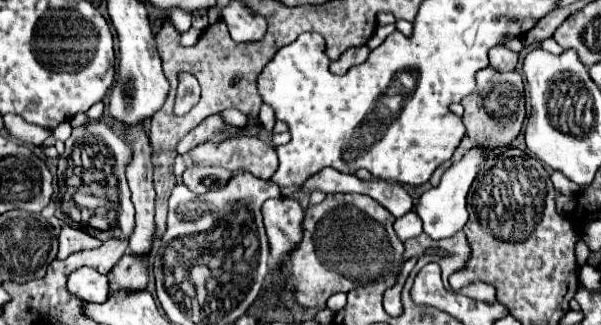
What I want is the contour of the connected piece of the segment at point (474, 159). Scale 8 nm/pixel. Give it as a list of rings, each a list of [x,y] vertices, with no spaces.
[[[471,150],[469,154],[463,156],[461,162],[453,164],[443,174],[441,184],[437,188],[431,188],[431,190],[421,194],[421,198],[417,202],[417,214],[423,220],[423,232],[425,234],[429,234],[431,238],[449,238],[465,226],[465,222],[467,222],[467,210],[465,210],[467,192],[469,192],[475,176],[477,176],[477,170],[479,170],[483,158],[485,158],[483,150]]]

